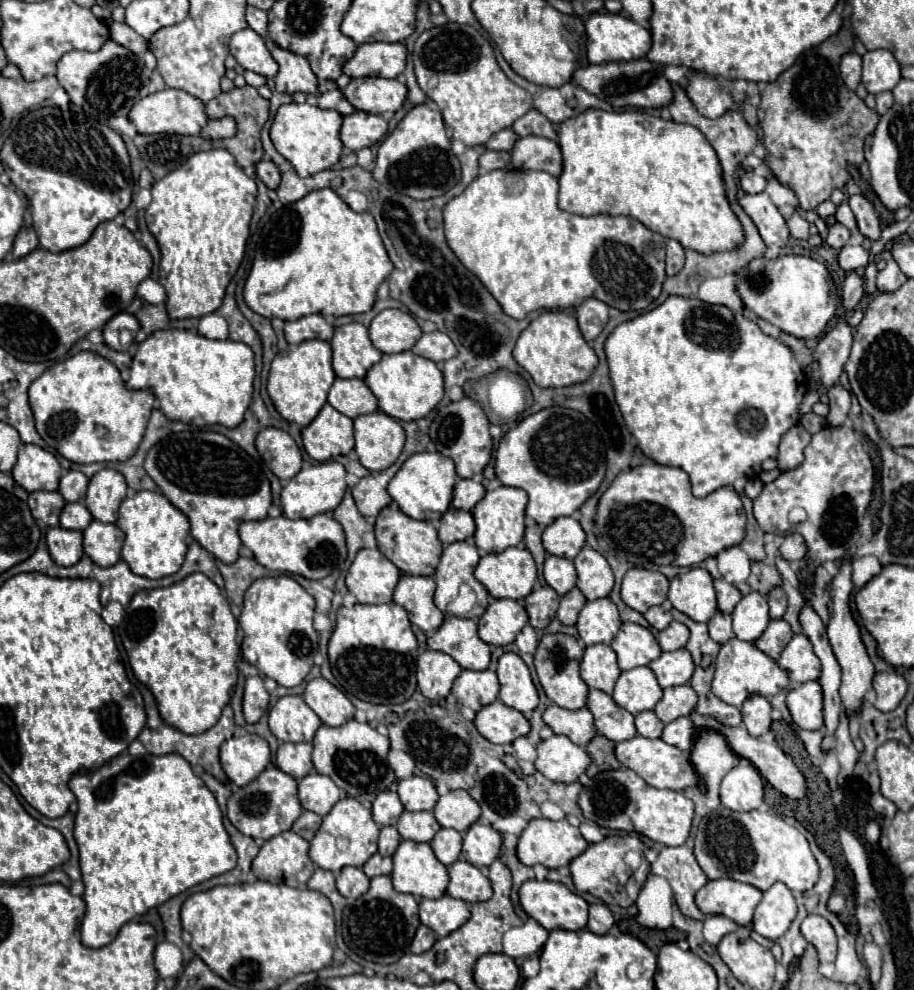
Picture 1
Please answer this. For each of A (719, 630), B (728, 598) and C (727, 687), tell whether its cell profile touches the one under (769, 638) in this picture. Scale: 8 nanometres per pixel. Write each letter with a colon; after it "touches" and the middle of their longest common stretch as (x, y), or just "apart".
A: apart
B: apart
C: touches (764, 652)

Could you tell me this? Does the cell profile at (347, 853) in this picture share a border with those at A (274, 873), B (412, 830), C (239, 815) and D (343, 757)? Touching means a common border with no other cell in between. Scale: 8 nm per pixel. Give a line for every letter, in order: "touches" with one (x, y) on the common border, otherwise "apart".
A: touches (310, 857)
B: apart
C: apart
D: touches (351, 796)

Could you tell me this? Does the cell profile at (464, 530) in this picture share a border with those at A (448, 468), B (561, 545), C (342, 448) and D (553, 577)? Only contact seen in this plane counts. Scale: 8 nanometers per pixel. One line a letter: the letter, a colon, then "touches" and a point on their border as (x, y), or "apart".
A: touches (444, 513)
B: apart
C: apart
D: apart

